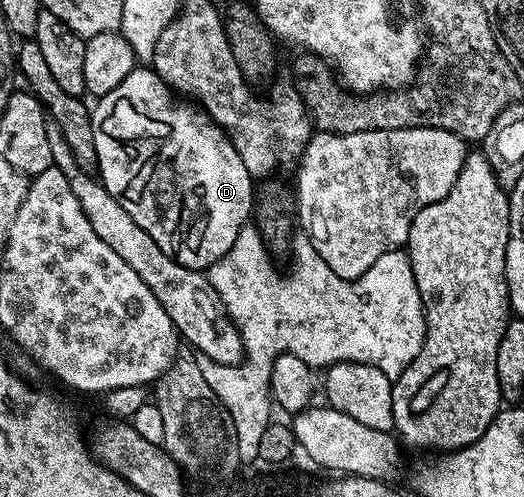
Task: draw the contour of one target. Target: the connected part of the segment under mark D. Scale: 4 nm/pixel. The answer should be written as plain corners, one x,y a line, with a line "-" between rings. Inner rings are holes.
149,66
135,67
123,78
121,84
106,96
100,97
96,104
97,109
94,107
91,115
95,134
97,172
99,173
99,182
105,187
107,194
114,196
119,202
119,206
123,206
123,210
127,210
127,214
131,214
135,226
139,226
147,234
151,234
151,238
159,246
159,250
163,250
168,256
173,257
178,264
188,268
207,270
212,264
220,262
229,253
231,246
235,246
235,238
242,236
243,229
246,227
246,225
244,226
245,219
248,216
250,219
255,208
255,178
247,170
247,166
243,166
243,158
239,158
237,148
231,143
230,137
210,120
208,112
174,95
169,85
161,83
161,79

